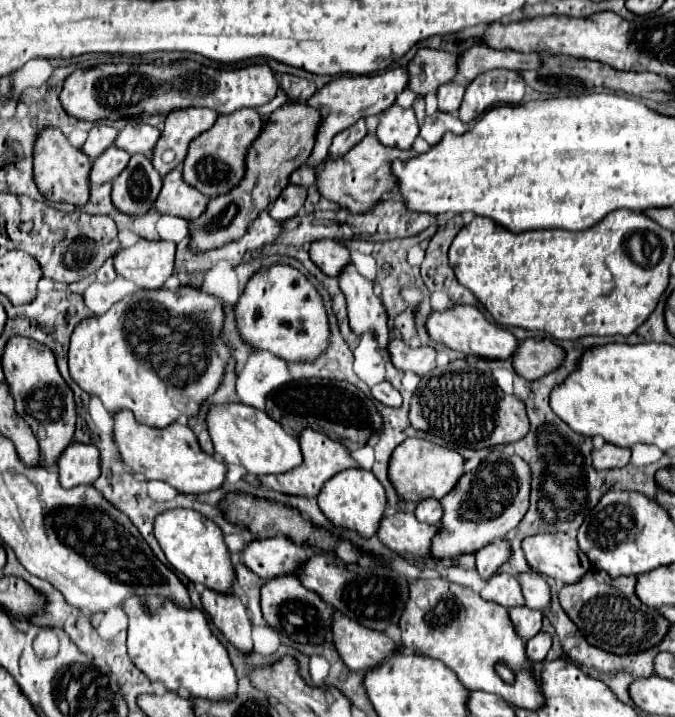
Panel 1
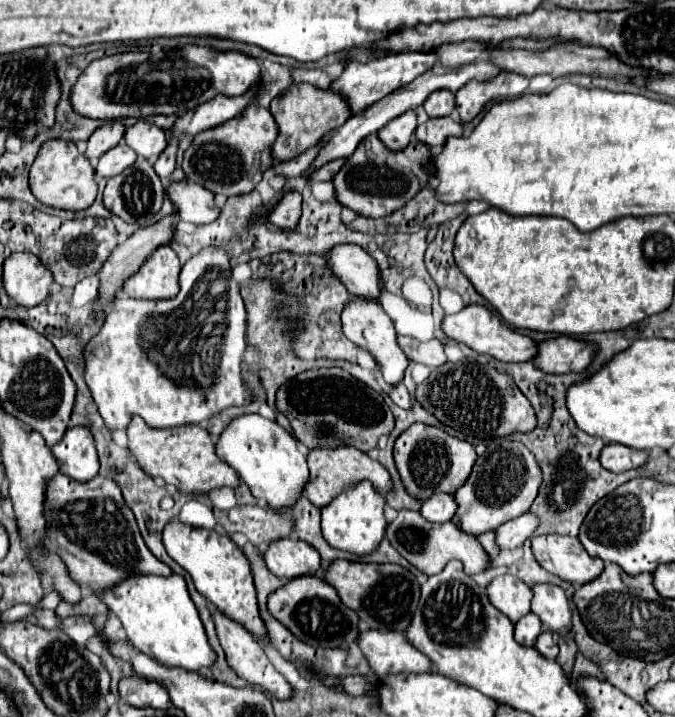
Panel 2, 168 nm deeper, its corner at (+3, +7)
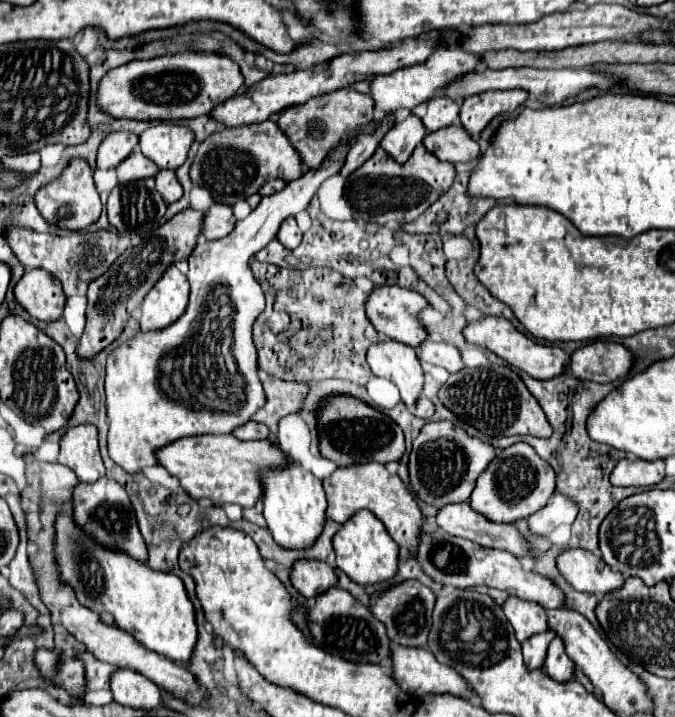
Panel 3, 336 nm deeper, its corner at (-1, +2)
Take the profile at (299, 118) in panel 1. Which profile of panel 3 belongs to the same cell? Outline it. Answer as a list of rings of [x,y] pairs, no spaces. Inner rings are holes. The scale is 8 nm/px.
[[[341,89],[337,93],[327,93],[313,97],[303,105],[293,105],[281,111],[279,129],[289,137],[293,147],[299,151],[305,169],[317,169],[327,159],[327,155],[341,145],[343,137],[355,135],[361,127],[373,121],[373,99],[369,95],[357,93],[353,89]]]

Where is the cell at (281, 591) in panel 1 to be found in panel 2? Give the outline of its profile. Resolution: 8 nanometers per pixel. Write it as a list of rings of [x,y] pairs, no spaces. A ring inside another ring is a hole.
[[[301,576],[289,580],[277,592],[269,594],[269,612],[301,642],[315,648],[347,648],[347,642],[355,642],[359,636],[359,618],[351,608],[339,600],[333,586],[329,586],[319,576]],[[311,630],[311,634],[309,634]]]

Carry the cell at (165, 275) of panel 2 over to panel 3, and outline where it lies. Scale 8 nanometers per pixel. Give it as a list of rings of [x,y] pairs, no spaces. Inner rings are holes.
[[[171,265],[141,305],[141,329],[157,331],[169,327],[177,317],[181,317],[181,313],[185,313],[187,299],[189,281],[175,265]]]

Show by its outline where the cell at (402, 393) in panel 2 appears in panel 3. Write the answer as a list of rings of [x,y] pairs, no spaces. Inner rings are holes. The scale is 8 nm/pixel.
[[[421,397],[421,399],[417,401],[413,413],[415,413],[417,417],[421,417],[421,419],[429,419],[429,417],[435,413],[435,405],[433,405],[433,401],[429,401],[427,397]]]

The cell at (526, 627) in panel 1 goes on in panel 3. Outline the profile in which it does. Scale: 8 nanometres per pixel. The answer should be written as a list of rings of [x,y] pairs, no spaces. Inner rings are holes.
[[[545,631],[539,635],[533,635],[529,641],[523,643],[523,659],[527,669],[541,669],[547,655],[547,645],[555,637],[553,631]]]

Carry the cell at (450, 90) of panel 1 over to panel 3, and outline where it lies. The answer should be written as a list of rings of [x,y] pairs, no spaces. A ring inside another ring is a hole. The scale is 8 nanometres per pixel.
[[[437,97],[427,103],[427,111],[423,115],[423,123],[427,133],[453,125],[459,117],[459,105],[449,97]]]

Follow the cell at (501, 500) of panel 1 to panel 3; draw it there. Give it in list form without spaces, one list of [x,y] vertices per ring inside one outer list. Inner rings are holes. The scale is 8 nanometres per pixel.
[[[515,443],[503,451],[497,451],[497,457],[489,469],[477,479],[469,505],[497,523],[515,523],[519,519],[531,517],[537,513],[555,491],[555,471],[543,461],[535,449],[527,443]]]

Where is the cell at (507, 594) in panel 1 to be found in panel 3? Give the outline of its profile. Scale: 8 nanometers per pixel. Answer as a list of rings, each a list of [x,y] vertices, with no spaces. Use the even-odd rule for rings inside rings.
[[[511,595],[505,605],[503,605],[505,617],[509,619],[509,623],[515,629],[517,641],[523,643],[529,637],[547,631],[547,613],[545,609],[541,609],[541,605],[537,603],[529,603],[529,601],[521,601],[519,597]]]

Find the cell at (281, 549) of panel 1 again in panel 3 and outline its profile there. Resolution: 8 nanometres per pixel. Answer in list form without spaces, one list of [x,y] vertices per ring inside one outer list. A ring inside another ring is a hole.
[[[297,561],[291,571],[291,585],[305,599],[319,597],[337,585],[337,573],[325,561]]]

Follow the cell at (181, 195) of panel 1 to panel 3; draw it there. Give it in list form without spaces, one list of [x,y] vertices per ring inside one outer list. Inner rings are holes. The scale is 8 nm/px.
[[[213,205],[203,221],[203,235],[207,239],[221,239],[227,237],[233,231],[233,225],[237,223],[237,219],[233,217],[231,209],[227,205]]]

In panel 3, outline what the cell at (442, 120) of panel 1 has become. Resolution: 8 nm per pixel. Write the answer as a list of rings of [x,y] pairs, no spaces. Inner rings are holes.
[[[459,123],[429,133],[423,139],[423,145],[447,163],[473,163],[481,155],[477,141],[473,141]]]

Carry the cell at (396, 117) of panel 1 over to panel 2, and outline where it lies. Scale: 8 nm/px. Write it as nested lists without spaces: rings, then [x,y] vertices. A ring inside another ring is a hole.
[[[409,110],[393,118],[389,124],[385,124],[385,128],[377,132],[377,136],[389,150],[403,150],[409,144],[415,128],[417,128],[417,116],[413,110]]]

